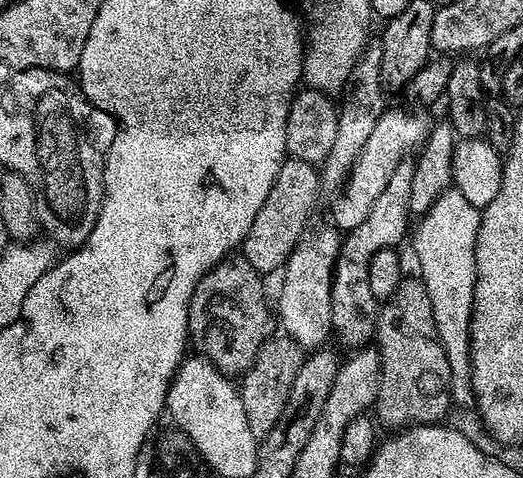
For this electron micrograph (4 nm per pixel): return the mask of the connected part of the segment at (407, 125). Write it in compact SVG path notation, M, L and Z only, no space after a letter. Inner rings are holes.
M386 109L379 121L375 121L375 129L371 132L371 137L367 137L367 145L363 145L363 153L359 153L340 192L341 204L333 211L332 222L339 231L348 233L363 225L367 213L371 213L371 205L375 205L375 200L379 198L379 193L383 193L387 181L391 181L391 173L395 173L399 164L406 162L427 141L431 118L425 112L428 110L417 110L421 111Z

